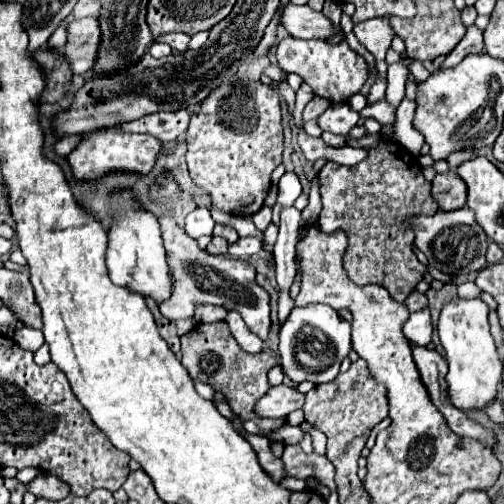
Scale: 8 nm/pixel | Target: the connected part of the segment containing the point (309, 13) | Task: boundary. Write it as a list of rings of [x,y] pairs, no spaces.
[[[287,3],[283,5],[281,13],[281,25],[287,29],[289,35],[299,37],[299,39],[329,39],[333,35],[333,25],[331,21],[323,15],[313,11],[309,5],[293,5]]]

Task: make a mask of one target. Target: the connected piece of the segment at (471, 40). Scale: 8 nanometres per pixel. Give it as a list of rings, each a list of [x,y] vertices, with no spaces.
[[[475,25],[467,27],[467,33],[465,37],[459,41],[459,45],[445,57],[441,69],[449,69],[449,67],[455,67],[459,65],[467,55],[471,53],[483,53],[485,49],[485,43],[483,43],[483,31]]]

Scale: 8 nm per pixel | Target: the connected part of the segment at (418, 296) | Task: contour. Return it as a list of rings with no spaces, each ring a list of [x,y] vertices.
[[[413,291],[413,293],[409,295],[409,299],[405,301],[405,305],[407,305],[407,309],[409,309],[411,313],[421,311],[423,307],[427,307],[427,297],[425,297],[423,293],[419,293],[419,291]]]

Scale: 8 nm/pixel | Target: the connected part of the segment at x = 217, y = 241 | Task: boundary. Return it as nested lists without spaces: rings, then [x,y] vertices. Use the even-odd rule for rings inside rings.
[[[213,237],[211,243],[207,245],[207,253],[211,253],[211,255],[227,255],[227,247],[229,247],[227,239]]]

